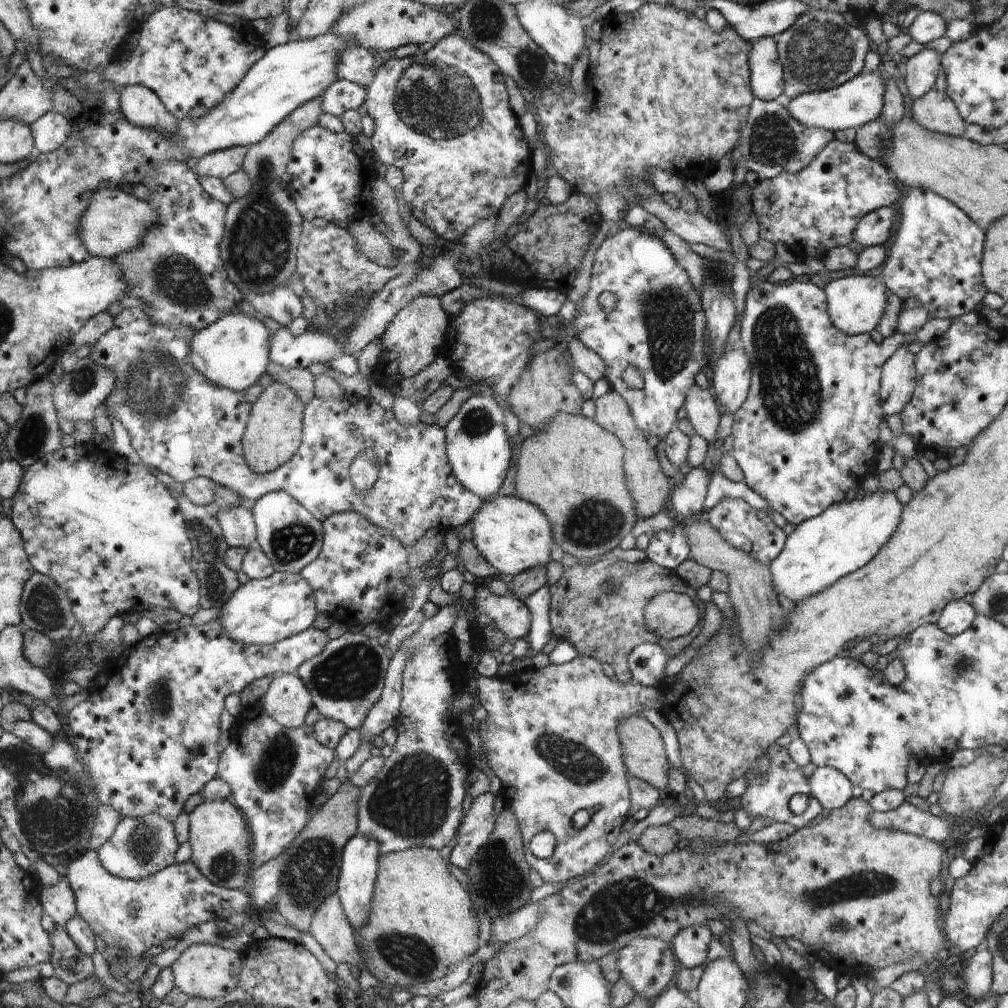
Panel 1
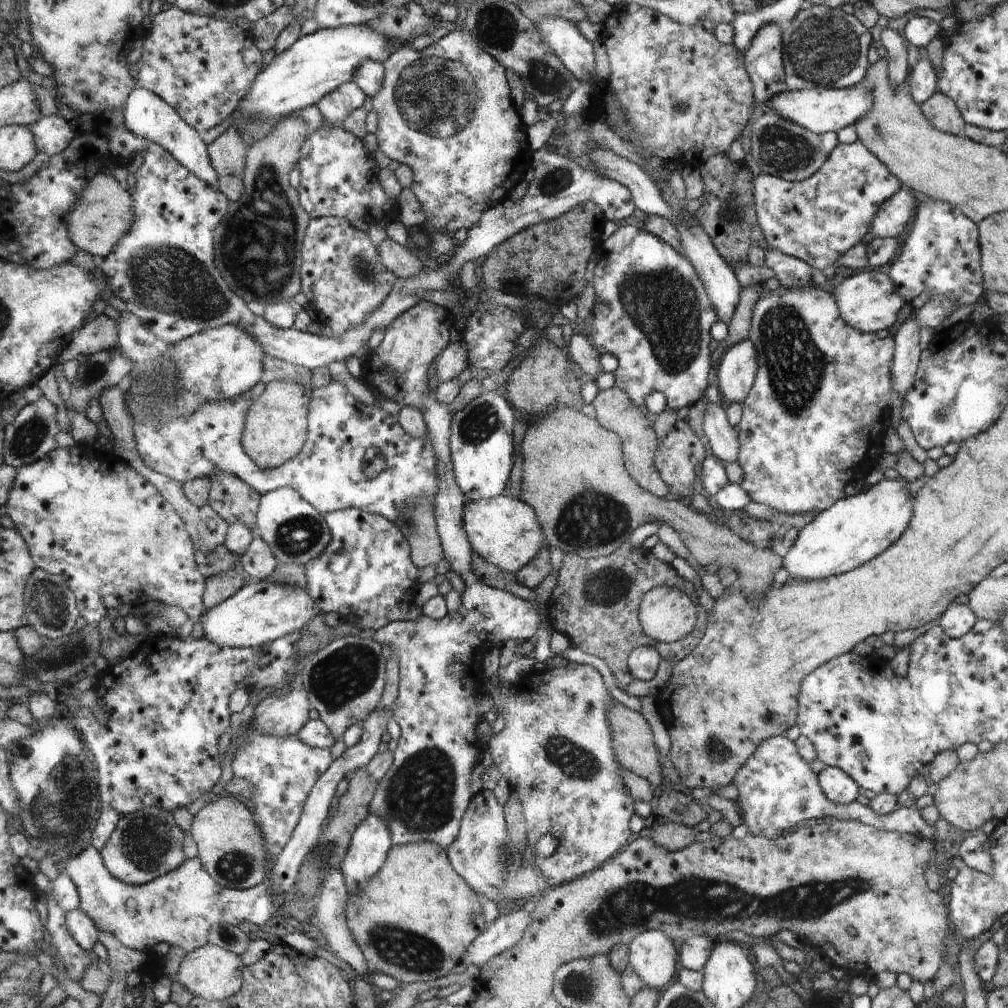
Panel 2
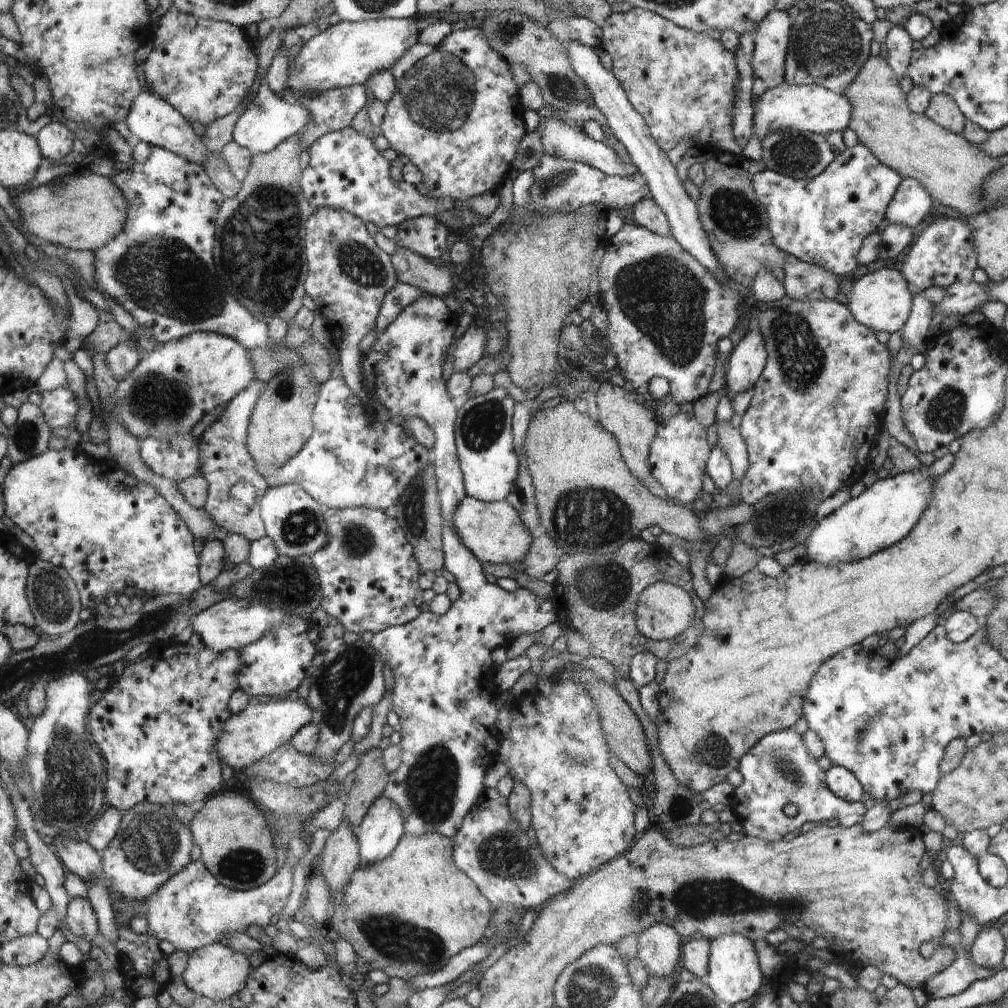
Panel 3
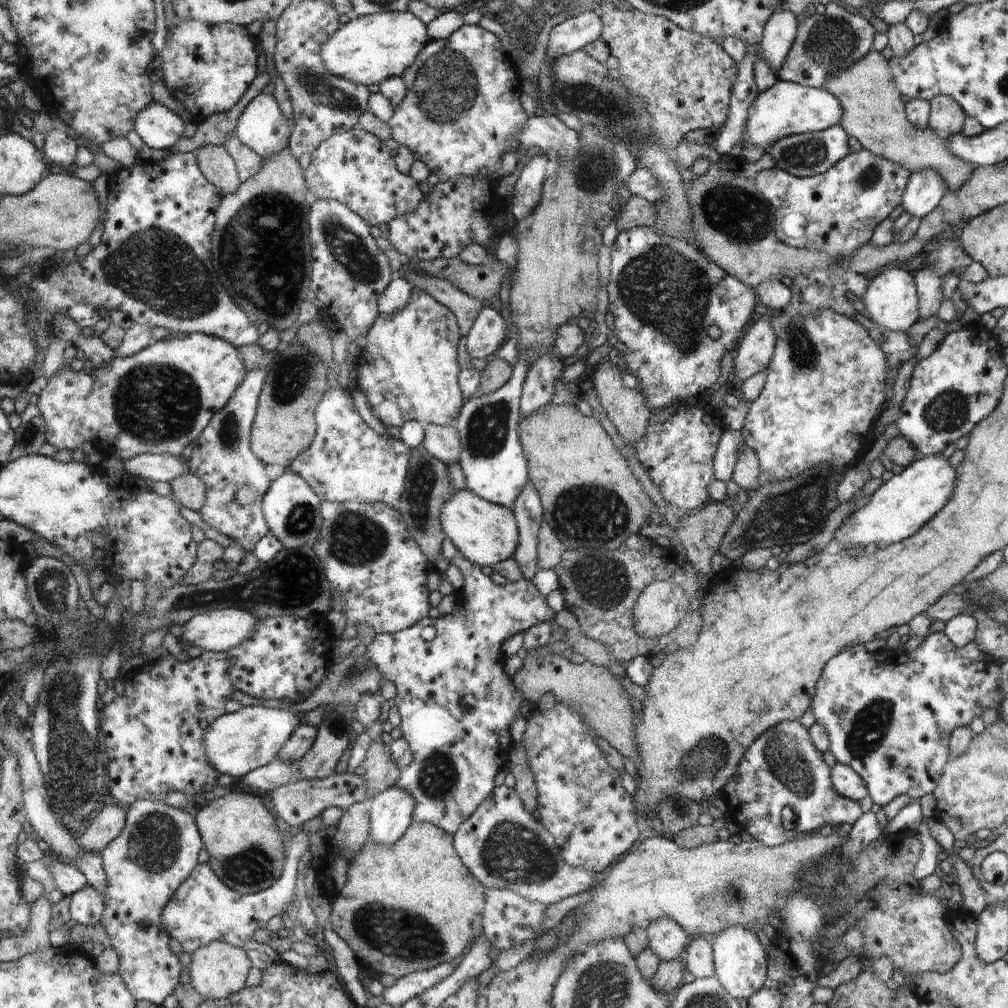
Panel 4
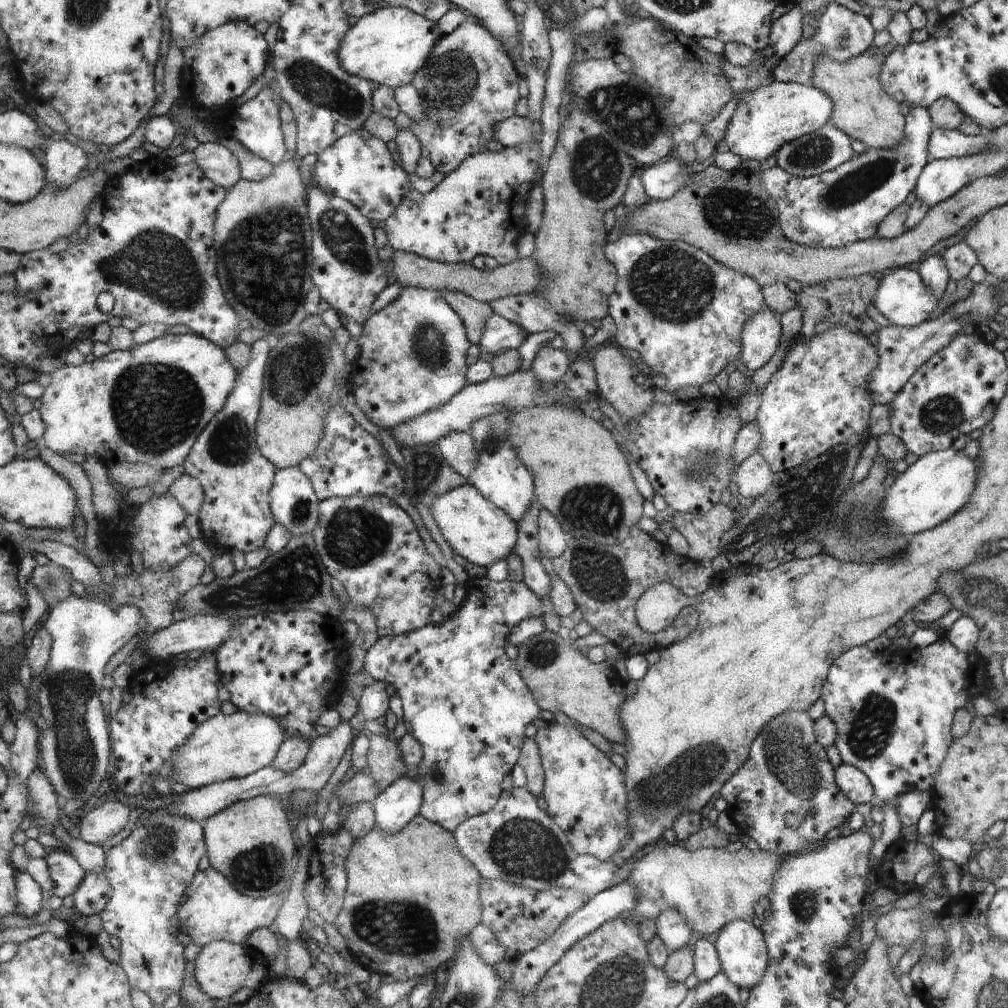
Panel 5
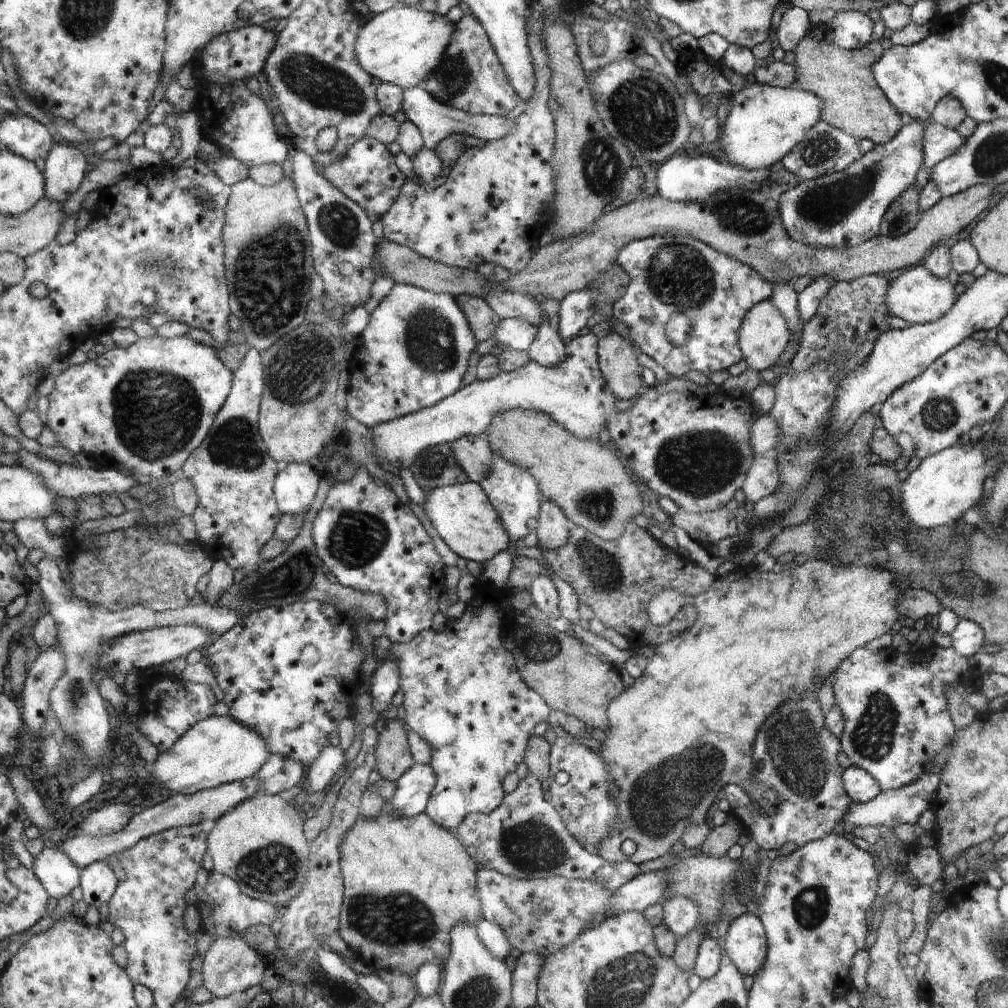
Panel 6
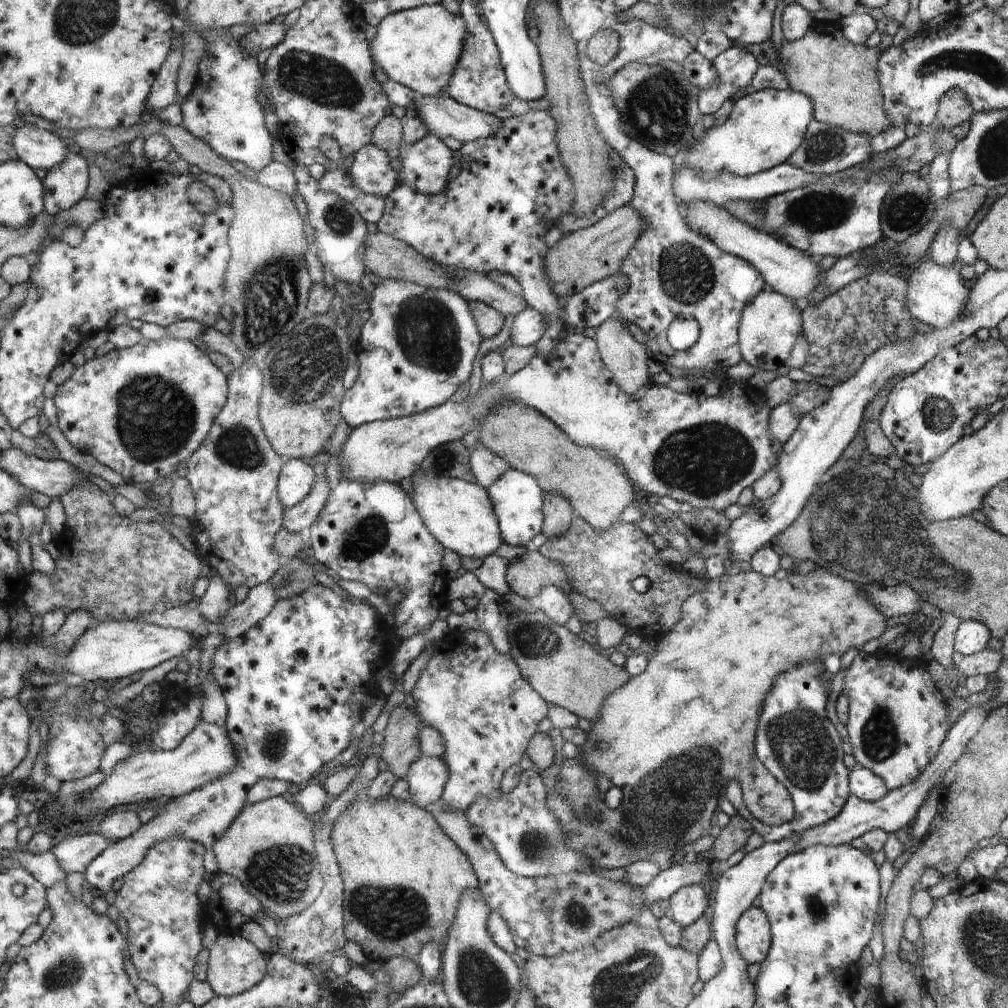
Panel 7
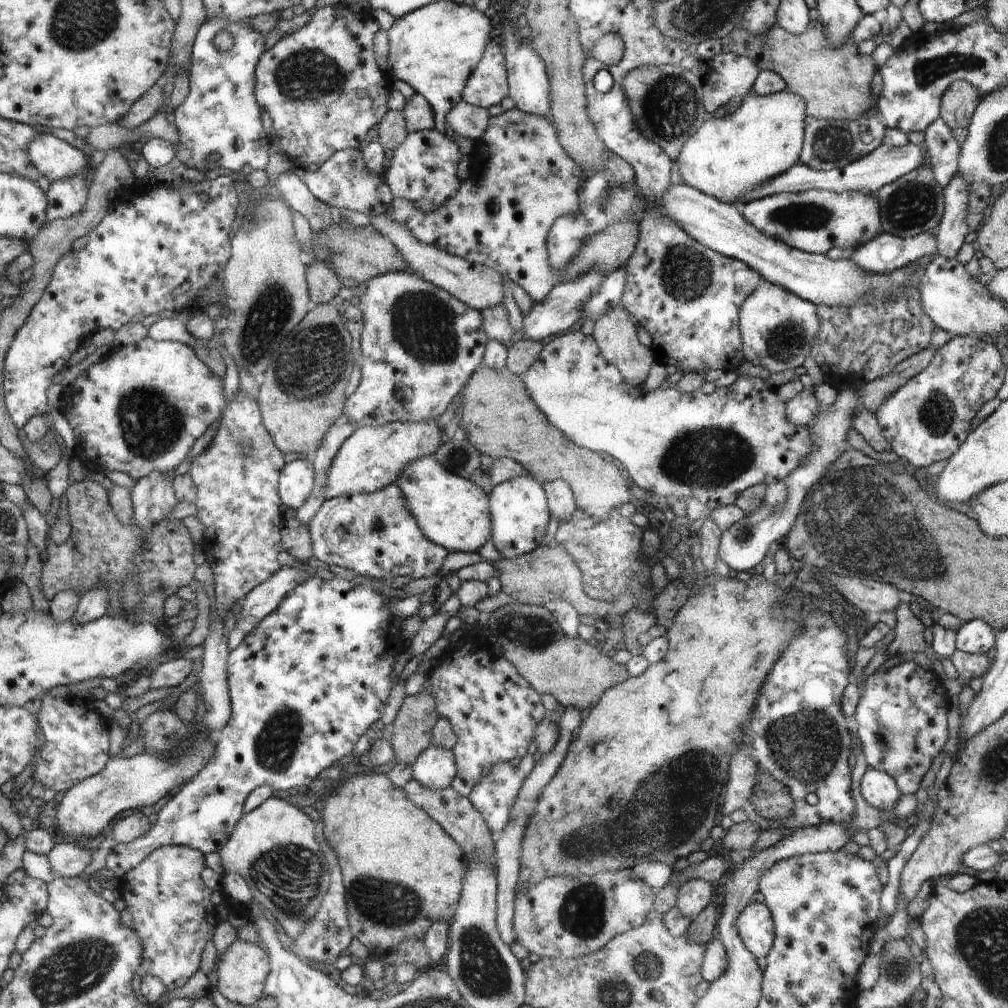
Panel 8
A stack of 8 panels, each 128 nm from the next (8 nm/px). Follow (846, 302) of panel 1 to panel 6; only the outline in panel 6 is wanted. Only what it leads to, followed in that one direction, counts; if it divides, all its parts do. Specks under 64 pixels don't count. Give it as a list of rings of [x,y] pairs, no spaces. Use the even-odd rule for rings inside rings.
[[[923,265],[920,268],[910,268],[900,276],[891,278],[888,292],[886,292],[886,306],[889,314],[913,325],[939,320],[940,316],[947,315],[958,301],[955,286],[950,284],[949,278],[932,276]]]

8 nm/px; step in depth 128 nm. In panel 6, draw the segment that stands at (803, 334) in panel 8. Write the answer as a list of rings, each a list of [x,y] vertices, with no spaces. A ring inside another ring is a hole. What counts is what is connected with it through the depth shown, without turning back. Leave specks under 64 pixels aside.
[[[764,300],[747,313],[739,330],[739,346],[742,348],[744,360],[749,368],[758,372],[770,369],[780,358],[780,354],[786,350],[791,332],[787,320],[780,310],[772,304],[771,300]]]

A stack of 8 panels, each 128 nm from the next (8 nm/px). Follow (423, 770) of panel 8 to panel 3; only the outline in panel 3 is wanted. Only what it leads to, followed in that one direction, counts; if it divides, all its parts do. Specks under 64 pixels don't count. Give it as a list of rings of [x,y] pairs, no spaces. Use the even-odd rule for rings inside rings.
[[[381,797],[356,830],[361,864],[387,859],[406,834],[406,822],[392,800]]]

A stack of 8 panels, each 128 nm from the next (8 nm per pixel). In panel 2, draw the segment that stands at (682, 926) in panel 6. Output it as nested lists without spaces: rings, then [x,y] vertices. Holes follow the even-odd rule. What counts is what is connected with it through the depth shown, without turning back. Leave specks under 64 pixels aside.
[[[660,930],[642,932],[628,945],[628,966],[644,986],[664,990],[676,974],[676,950],[671,938]]]

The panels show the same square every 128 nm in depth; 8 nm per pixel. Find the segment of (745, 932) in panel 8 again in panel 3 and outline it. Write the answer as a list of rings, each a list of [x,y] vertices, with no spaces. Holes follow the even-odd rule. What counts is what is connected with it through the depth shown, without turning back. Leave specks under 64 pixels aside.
[[[738,932],[720,936],[720,939],[712,940],[710,944],[710,967],[708,975],[703,979],[708,988],[724,1004],[732,1006],[734,1006],[734,1002],[744,1002],[748,998],[752,998],[762,986],[762,972],[758,966],[758,954],[754,950],[754,944],[748,937],[742,936]]]

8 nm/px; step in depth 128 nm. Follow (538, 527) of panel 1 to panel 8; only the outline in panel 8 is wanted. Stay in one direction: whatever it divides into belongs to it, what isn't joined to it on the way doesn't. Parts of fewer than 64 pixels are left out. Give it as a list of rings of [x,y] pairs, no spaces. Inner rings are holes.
[[[435,454],[416,459],[394,484],[403,492],[406,506],[418,521],[424,536],[434,544],[448,551],[473,553],[491,539],[490,496],[475,482],[444,468]]]

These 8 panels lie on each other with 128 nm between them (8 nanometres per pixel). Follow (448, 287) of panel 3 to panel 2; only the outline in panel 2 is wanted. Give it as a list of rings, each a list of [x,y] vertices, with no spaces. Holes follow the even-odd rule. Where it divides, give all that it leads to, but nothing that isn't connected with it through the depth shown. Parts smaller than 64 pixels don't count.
[[[387,239],[376,248],[380,250],[380,260],[386,268],[400,278],[420,275],[425,268],[424,264],[411,253],[412,249],[406,245],[401,246],[391,239]]]

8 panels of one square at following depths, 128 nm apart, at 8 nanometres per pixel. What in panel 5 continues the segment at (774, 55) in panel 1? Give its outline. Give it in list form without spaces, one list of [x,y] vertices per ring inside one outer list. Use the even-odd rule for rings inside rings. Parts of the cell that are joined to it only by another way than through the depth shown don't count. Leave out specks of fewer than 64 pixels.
[[[796,5],[785,7],[778,15],[770,36],[774,53],[780,58],[789,55],[802,38],[802,12]]]

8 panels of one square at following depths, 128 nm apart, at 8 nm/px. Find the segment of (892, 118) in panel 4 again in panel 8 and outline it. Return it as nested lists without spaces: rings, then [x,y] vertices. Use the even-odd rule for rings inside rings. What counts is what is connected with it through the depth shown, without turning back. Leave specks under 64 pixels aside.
[[[811,22],[802,34],[793,35],[787,29],[776,25],[764,35],[753,35],[749,30],[736,27],[721,38],[722,52],[748,57],[756,63],[760,71],[777,72],[787,81],[786,90],[800,95],[807,105],[807,116],[815,119],[862,118],[872,108],[870,82],[876,79],[876,66],[870,55],[860,55],[857,43],[848,41],[836,49],[825,32],[820,30],[820,22]]]

